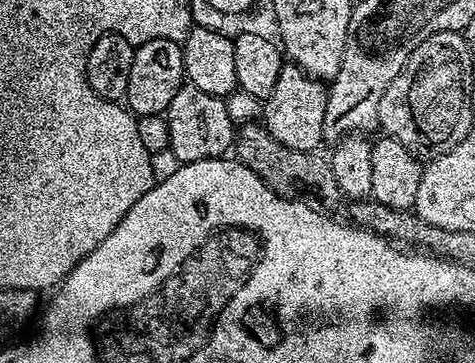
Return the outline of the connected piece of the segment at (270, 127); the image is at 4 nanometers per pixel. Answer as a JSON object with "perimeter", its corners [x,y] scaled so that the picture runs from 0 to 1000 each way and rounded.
{"perimeter":[[[617,171],[596,174],[589,215],[581,226],[581,248],[573,248],[573,259],[556,281],[554,298],[560,300],[554,303],[549,328],[556,333],[564,369],[573,369],[581,391],[615,413],[663,416],[672,405],[667,397],[680,394],[678,361],[688,262],[691,242],[684,229],[646,209]]]}

